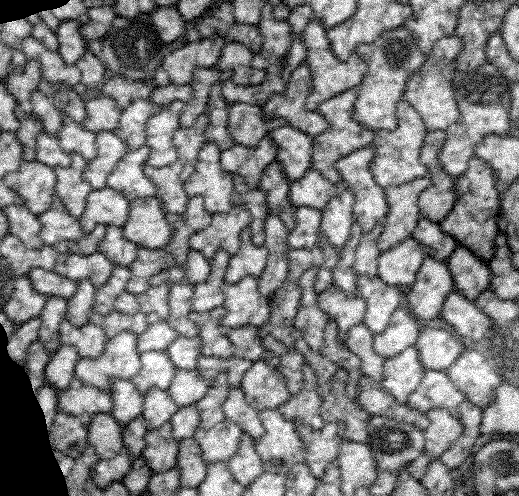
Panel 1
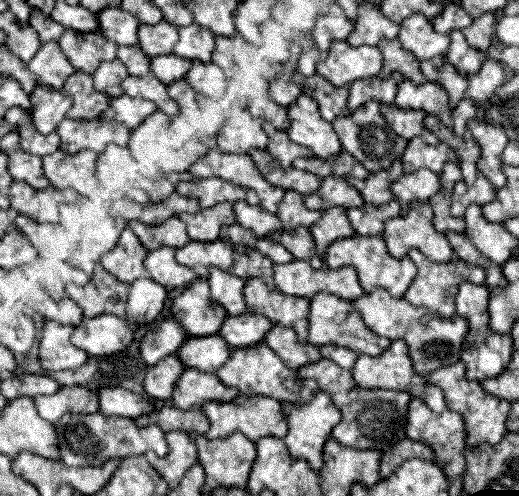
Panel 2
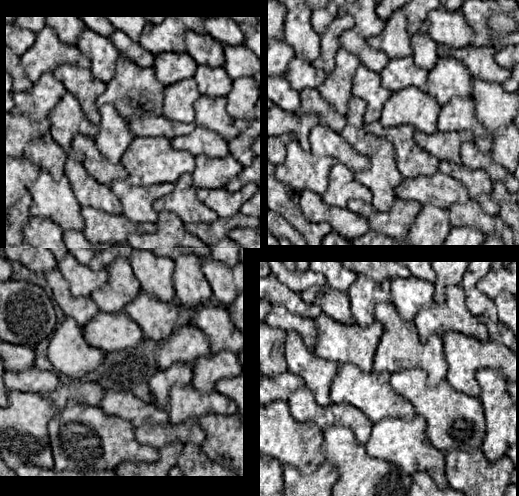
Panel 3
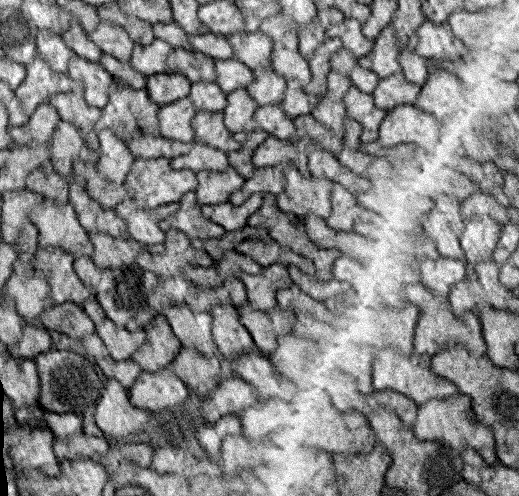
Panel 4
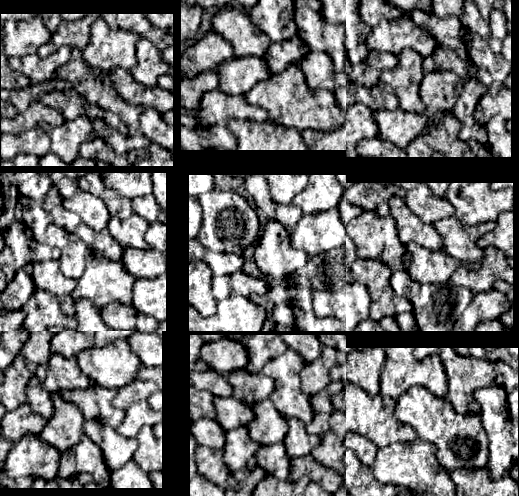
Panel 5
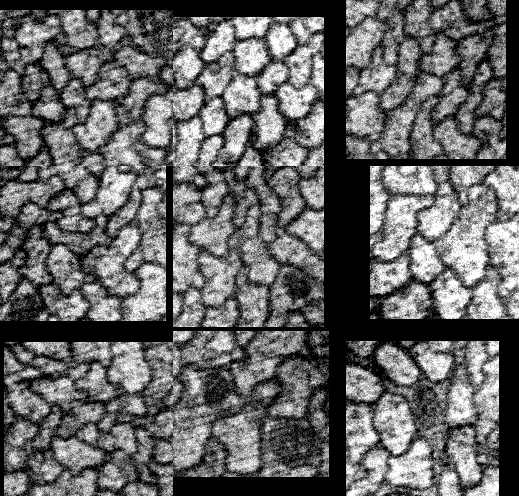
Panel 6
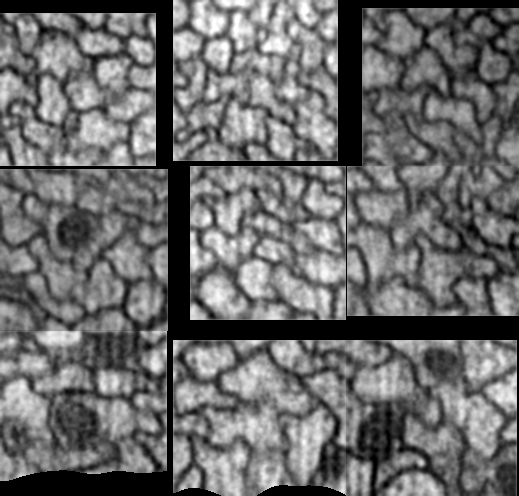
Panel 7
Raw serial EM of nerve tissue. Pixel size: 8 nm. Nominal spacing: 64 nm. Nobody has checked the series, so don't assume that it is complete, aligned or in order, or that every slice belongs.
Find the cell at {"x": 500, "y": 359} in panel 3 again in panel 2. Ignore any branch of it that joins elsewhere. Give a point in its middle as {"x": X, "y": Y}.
{"x": 437, "y": 285}

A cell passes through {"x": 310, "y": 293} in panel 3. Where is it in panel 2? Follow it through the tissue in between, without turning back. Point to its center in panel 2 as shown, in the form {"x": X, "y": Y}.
{"x": 299, "y": 243}

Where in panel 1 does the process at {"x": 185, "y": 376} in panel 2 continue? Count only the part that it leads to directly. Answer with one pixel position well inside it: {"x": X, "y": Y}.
{"x": 509, "y": 282}

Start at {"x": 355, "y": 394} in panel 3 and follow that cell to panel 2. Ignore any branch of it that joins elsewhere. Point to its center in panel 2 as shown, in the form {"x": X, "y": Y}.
{"x": 333, "y": 321}

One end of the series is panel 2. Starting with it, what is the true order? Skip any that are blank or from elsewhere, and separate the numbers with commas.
2, 6, 7, 1, 5, 4, 3

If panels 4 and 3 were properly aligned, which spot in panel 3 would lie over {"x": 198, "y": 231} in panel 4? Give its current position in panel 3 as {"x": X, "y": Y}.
{"x": 190, "y": 213}

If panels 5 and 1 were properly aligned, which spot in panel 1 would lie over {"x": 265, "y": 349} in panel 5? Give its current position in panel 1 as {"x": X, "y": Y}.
{"x": 85, "y": 398}

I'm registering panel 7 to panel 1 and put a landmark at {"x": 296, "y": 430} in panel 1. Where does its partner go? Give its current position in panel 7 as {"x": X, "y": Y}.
{"x": 100, "y": 153}

